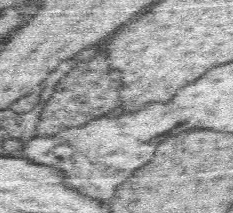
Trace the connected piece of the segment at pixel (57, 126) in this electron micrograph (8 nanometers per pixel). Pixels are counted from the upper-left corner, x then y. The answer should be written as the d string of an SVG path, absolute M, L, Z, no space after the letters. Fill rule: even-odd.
M104 51L98 53L102 55L95 55L88 63L76 63L73 69L57 83L41 111L34 135L56 135L58 131L68 127L78 127L82 123L88 123L94 117L100 117L122 103L118 93L122 87L122 73L110 70L109 63L106 63L107 55L104 55Z

